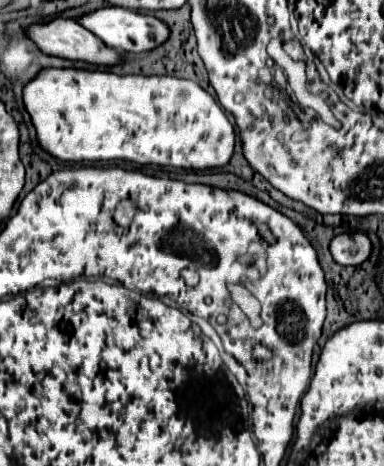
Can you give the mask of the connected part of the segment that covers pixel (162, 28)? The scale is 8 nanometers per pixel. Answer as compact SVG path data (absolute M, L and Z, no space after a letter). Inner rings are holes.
M108 6L108 8L100 8L88 16L80 18L82 26L86 30L90 30L94 36L98 36L106 46L116 48L120 52L128 52L128 54L140 54L140 52L148 52L158 48L160 44L164 44L170 36L170 28L148 14L140 14L140 12L132 12L126 8L118 8L118 6Z

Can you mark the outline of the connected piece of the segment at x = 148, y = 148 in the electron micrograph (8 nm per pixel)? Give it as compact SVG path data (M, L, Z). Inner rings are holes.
M46 68L24 86L24 106L32 116L40 146L60 160L126 160L138 165L176 166L186 170L220 168L234 152L234 126L216 100L196 82L170 76L116 76L102 70Z

